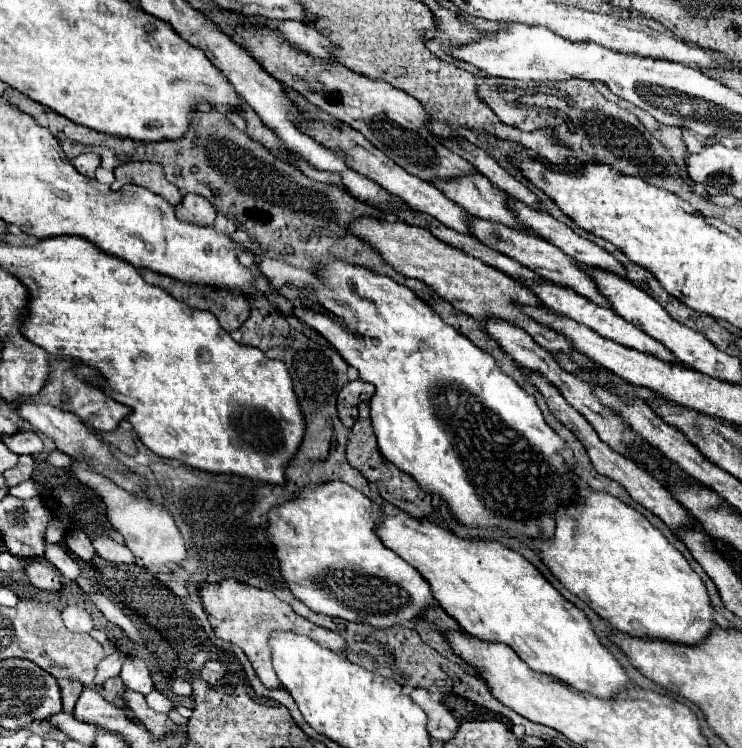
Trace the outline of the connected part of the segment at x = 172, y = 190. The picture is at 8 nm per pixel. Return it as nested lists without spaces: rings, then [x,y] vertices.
[[[127,162],[123,166],[115,168],[115,182],[111,184],[111,190],[119,190],[125,184],[137,184],[143,186],[159,196],[163,196],[169,204],[179,204],[181,194],[179,188],[173,186],[163,172],[161,164],[153,162]]]

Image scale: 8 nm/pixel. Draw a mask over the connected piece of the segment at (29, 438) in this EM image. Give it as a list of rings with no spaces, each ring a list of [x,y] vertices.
[[[31,430],[17,432],[15,436],[3,436],[3,444],[7,444],[7,448],[11,448],[17,454],[29,454],[29,456],[39,454],[45,448],[43,440]]]

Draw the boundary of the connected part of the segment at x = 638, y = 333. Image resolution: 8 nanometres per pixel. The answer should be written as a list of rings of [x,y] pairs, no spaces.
[[[543,284],[543,288],[539,288],[539,292],[535,292],[535,294],[537,294],[537,298],[539,298],[545,306],[549,306],[549,308],[557,310],[559,314],[565,314],[565,316],[569,316],[569,318],[573,318],[573,320],[577,320],[577,322],[589,326],[591,330],[595,330],[595,332],[601,334],[603,338],[609,338],[609,340],[613,340],[613,342],[617,342],[617,344],[623,344],[623,346],[627,346],[627,348],[633,348],[633,350],[651,354],[651,356],[655,356],[655,358],[659,358],[659,360],[663,360],[663,362],[681,364],[681,362],[673,356],[671,350],[667,350],[663,344],[659,344],[659,340],[653,340],[653,338],[647,336],[643,330],[635,328],[631,322],[627,322],[627,320],[623,320],[621,316],[617,316],[613,310],[601,308],[601,306],[593,304],[593,302],[587,300],[585,296],[579,296],[577,292],[573,292],[571,288],[563,288],[563,286],[555,286],[555,284]]]

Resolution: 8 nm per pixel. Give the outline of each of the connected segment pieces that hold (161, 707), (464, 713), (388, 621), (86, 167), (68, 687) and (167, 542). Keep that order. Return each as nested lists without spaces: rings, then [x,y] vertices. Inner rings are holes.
[[[153,690],[151,694],[147,694],[145,700],[147,700],[147,704],[149,704],[155,712],[169,712],[169,710],[173,708],[171,700],[165,698],[165,696],[163,696],[161,692],[157,692],[157,690]]]
[[[445,694],[441,700],[447,704],[447,708],[453,712],[453,716],[459,722],[465,722],[465,720],[499,720],[505,726],[513,726],[513,722],[509,722],[507,716],[491,712],[491,710],[487,710],[487,708],[483,708],[483,706],[467,700],[467,698],[463,698],[463,696]]]
[[[349,484],[305,488],[299,498],[269,512],[269,540],[277,548],[285,584],[319,614],[367,622],[375,628],[417,620],[427,608],[437,606],[437,600],[429,582],[379,540],[379,522],[381,510]]]
[[[79,154],[77,158],[71,160],[71,164],[87,178],[93,178],[95,176],[95,170],[97,166],[101,164],[101,158],[97,154]]]
[[[57,680],[57,682],[59,682],[59,688],[61,688],[63,710],[71,714],[79,696],[81,696],[81,692],[83,692],[83,686],[77,680]]]
[[[83,462],[77,464],[75,468],[71,468],[73,476],[83,482],[85,486],[93,488],[105,502],[107,506],[107,516],[113,524],[113,528],[117,532],[123,534],[125,538],[125,546],[135,554],[135,558],[149,568],[151,572],[173,572],[175,566],[179,566],[185,558],[187,558],[187,548],[185,548],[185,540],[181,536],[181,532],[177,530],[173,518],[167,514],[167,510],[163,506],[155,506],[149,498],[135,498],[129,492],[125,492],[123,488],[119,488],[115,482],[111,482],[109,478],[89,470]]]

